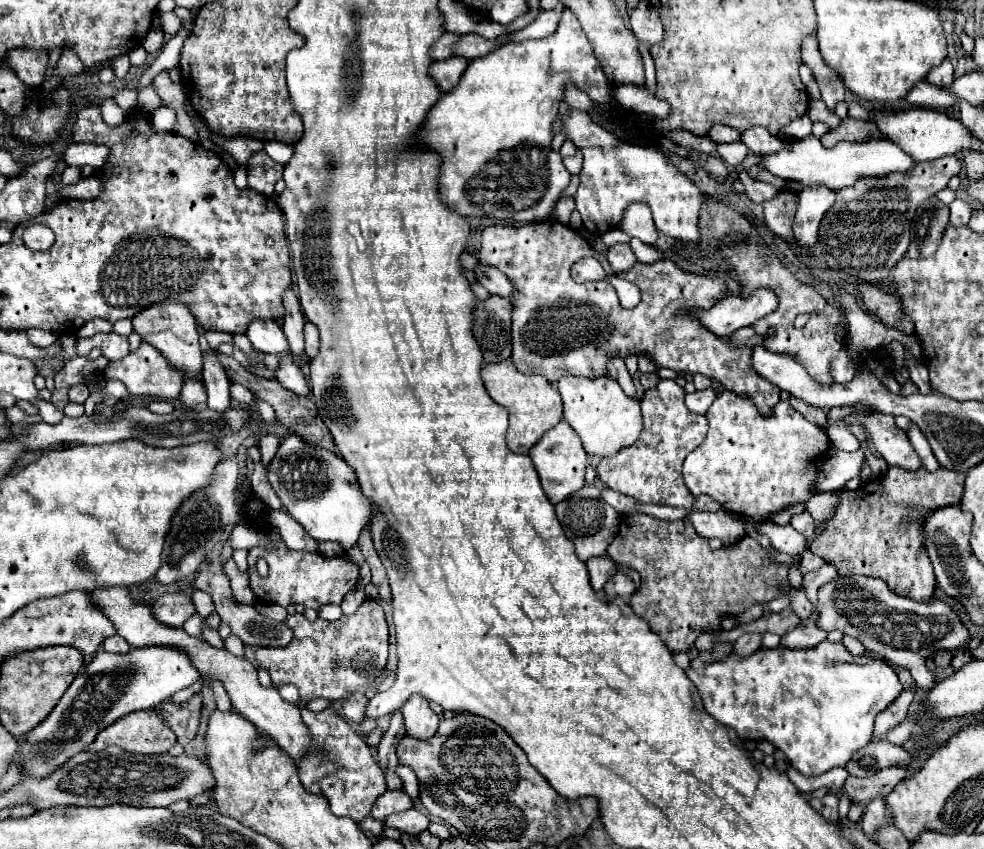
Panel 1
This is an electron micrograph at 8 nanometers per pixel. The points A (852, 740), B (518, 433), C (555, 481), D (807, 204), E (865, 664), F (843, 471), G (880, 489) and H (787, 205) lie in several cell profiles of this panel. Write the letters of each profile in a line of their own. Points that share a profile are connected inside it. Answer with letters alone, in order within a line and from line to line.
A E
B
C
D
F
G
H

